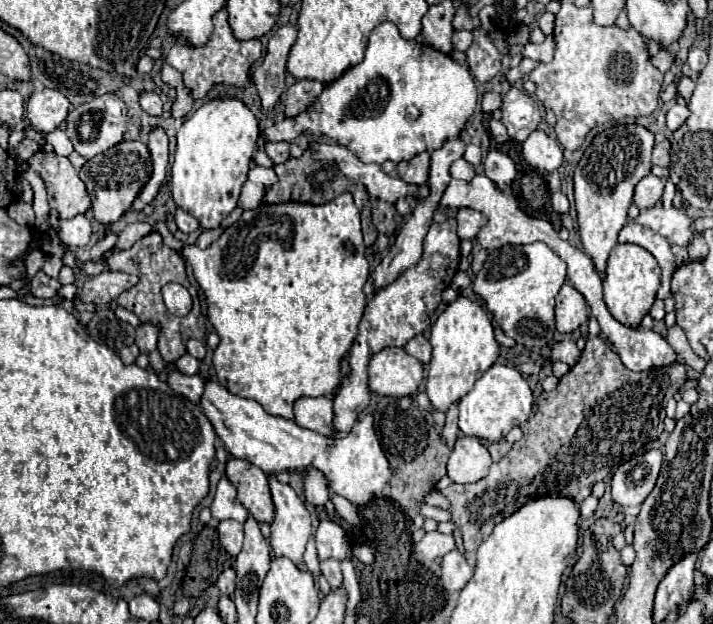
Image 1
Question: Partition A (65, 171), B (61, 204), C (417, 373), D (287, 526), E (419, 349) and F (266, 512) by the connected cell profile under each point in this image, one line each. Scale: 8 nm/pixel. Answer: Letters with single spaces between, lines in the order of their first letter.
A B
C
D
E
F

